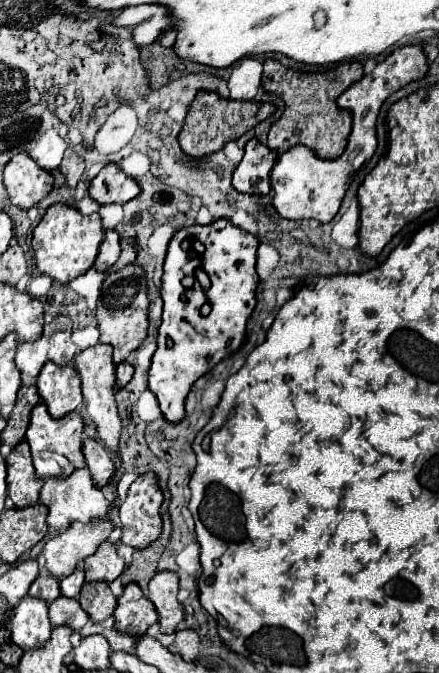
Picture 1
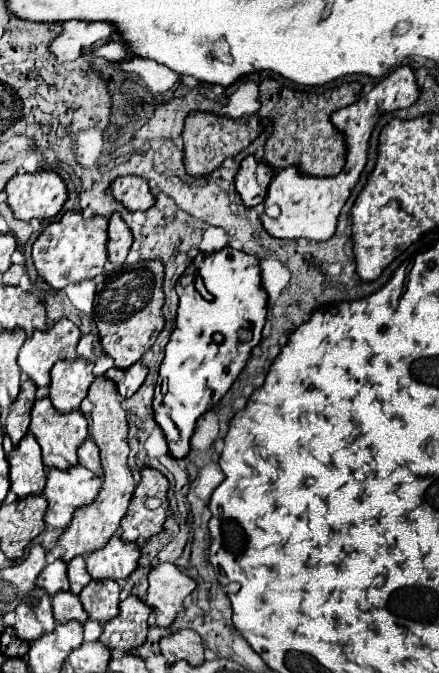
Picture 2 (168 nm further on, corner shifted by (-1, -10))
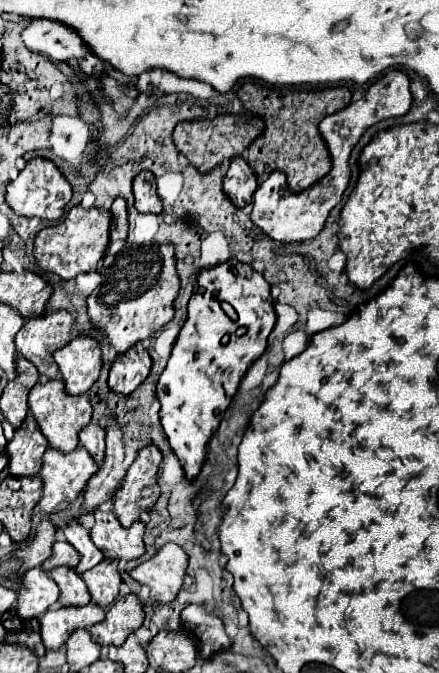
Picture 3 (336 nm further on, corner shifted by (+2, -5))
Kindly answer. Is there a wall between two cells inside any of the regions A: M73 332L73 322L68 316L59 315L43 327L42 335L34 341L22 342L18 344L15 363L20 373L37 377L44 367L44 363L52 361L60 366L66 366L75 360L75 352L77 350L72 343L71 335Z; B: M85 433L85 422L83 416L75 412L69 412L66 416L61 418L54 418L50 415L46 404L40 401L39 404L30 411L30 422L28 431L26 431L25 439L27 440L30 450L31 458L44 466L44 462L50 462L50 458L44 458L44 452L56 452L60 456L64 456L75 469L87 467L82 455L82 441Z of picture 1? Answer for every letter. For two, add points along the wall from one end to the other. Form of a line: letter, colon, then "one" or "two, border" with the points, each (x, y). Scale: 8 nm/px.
A: one
B: one

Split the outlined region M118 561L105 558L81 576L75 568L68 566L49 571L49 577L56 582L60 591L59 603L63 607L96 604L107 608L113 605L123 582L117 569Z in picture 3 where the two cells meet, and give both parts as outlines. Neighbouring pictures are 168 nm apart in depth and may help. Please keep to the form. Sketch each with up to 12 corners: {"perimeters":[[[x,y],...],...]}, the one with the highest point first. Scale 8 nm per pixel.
{"perimeters":[[[103,559],[81,575],[91,604],[113,605],[123,582],[117,559]],[[75,568],[49,571],[63,607],[91,604],[91,595]]]}

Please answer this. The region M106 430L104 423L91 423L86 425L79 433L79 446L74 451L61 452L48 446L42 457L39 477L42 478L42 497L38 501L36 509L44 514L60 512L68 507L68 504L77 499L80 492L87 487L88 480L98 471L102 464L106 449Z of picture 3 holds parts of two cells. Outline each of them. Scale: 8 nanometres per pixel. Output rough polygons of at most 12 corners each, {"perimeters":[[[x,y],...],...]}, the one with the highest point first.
{"perimeters":[[[104,423],[86,425],[79,444],[101,465],[106,449]],[[81,444],[48,446],[36,509],[60,512],[77,499],[99,464]]]}

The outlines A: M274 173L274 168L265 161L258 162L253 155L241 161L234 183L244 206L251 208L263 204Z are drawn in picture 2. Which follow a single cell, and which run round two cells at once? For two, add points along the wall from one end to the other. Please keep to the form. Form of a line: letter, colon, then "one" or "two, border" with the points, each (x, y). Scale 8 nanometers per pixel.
A: one

